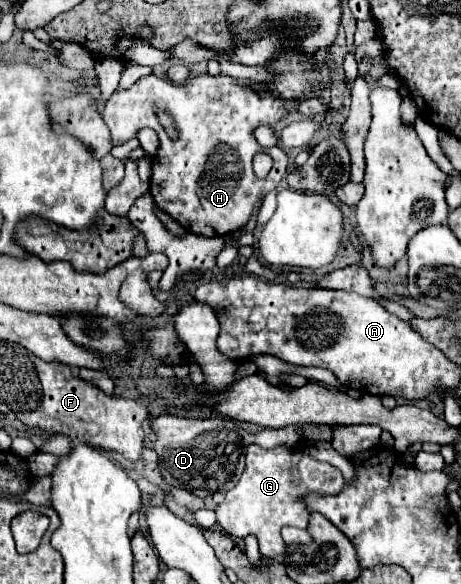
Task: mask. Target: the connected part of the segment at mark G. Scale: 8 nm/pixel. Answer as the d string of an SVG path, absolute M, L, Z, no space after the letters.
M249 445L247 449L247 465L239 479L239 483L227 493L225 501L219 503L215 509L217 515L217 529L225 535L231 535L235 541L245 539L247 535L257 537L259 551L265 561L279 561L287 545L283 543L279 531L285 525L307 529L309 523L309 509L303 499L309 493L317 495L339 495L345 487L343 475L337 467L313 459L309 453L299 451L299 481L293 481L293 455L299 447L277 445L273 449L263 449L259 445Z

